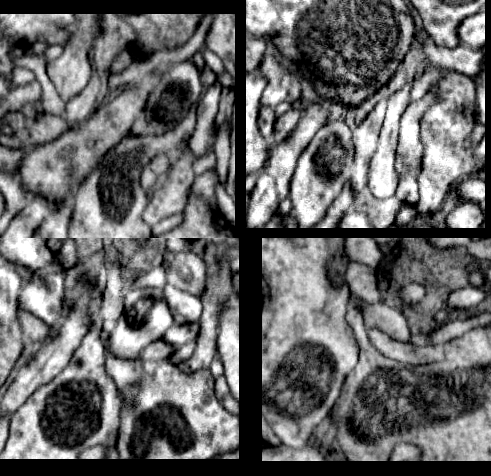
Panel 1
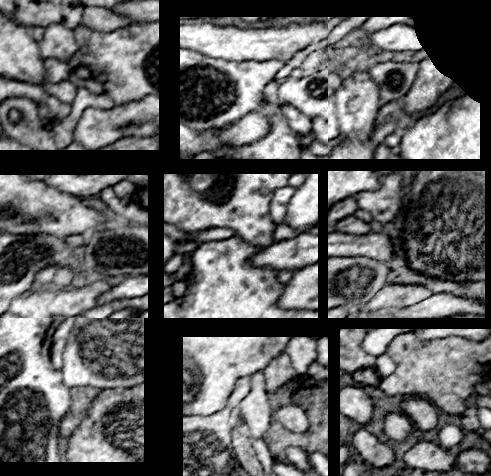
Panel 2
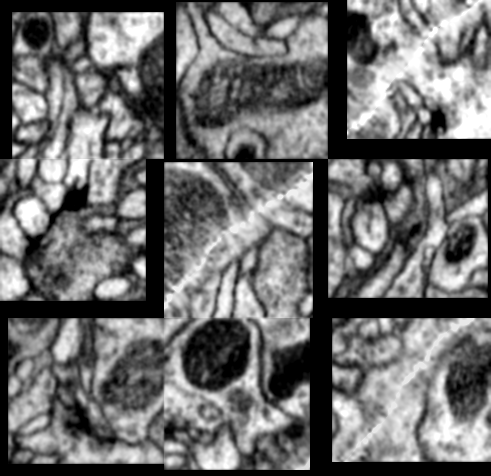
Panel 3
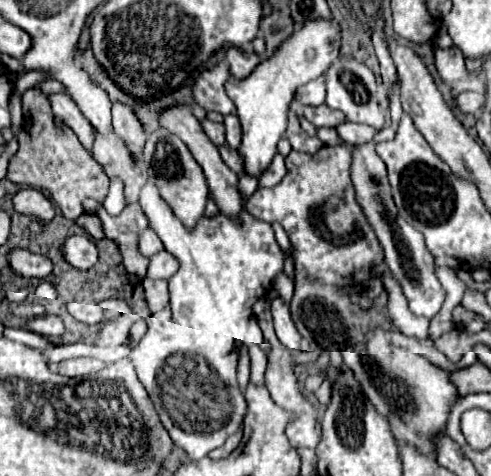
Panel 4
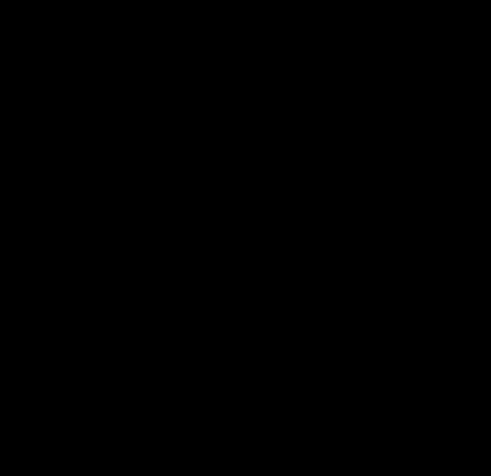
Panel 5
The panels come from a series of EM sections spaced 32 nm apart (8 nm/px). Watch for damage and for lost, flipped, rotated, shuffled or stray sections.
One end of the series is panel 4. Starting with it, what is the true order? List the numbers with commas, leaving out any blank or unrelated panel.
4, 2, 1, 3

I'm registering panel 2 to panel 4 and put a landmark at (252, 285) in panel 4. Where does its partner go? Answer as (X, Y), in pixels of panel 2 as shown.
(203, 284)

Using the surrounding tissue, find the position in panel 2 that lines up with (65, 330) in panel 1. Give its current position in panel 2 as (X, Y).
(264, 39)

